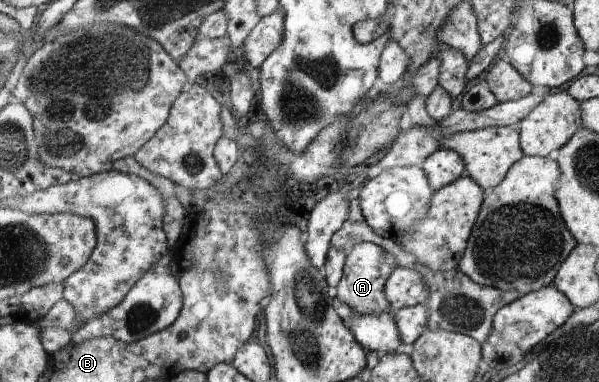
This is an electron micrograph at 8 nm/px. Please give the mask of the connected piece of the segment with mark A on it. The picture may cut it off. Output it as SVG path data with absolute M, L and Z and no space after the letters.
M373 242L356 245L347 255L345 271L339 286L334 291L338 300L350 308L352 313L378 313L378 311L392 312L392 305L386 297L388 279L399 267L396 257Z

